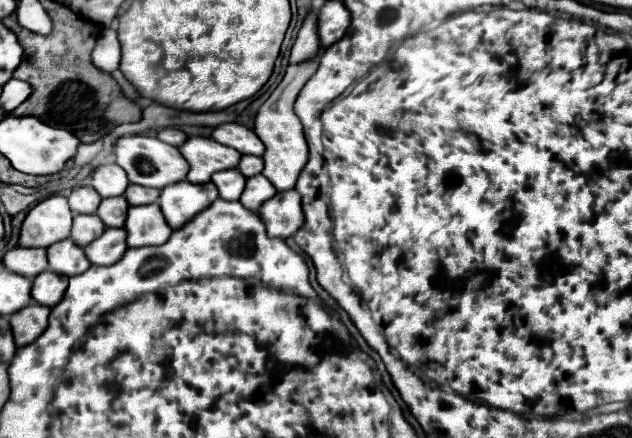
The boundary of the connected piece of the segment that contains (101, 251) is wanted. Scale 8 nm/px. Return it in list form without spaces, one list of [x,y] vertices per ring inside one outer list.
[[[106,229],[96,241],[84,247],[86,257],[92,265],[114,265],[126,253],[126,231],[124,229]]]

